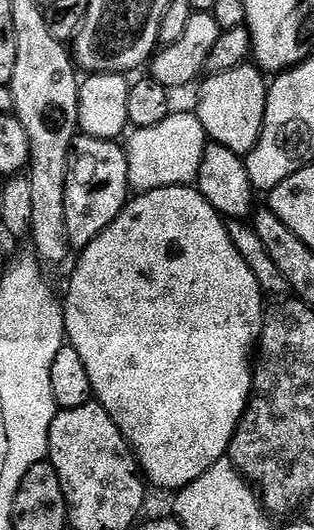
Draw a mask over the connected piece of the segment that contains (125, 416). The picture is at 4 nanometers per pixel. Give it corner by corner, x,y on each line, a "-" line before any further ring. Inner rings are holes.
193,186
184,187
165,187
164,189
152,189
135,194
133,198
126,204
126,208
118,214
112,221
112,225
108,225
108,229
104,229
97,235
87,247
81,248
78,259
78,268
74,271
74,276
70,279
70,292
64,298
64,314
66,316
66,339
69,346
76,349
76,353
80,353
84,365
88,369
88,377
92,380
92,389
94,390
93,398
104,409
108,409
108,413
112,417
112,421
116,421
116,425
120,429
120,433
126,439
127,443
134,451
134,455
138,459
138,466
142,469
142,474
151,484
155,483
158,487
163,487
169,493
177,493
182,487
187,487
192,481
196,481
196,477
200,477
200,473
204,473
212,465
216,465
220,460
227,458
230,450
230,442
238,428
238,422
241,421
243,413
246,412
246,404
250,402
250,386
254,383
254,373
252,370
252,352
256,347
256,337
262,333
262,317
264,314
264,296
260,285
256,281
256,277
252,277
252,269
248,269
248,265
244,265
244,257
240,257
240,253
236,253
236,245
232,245
232,241
226,232
226,223
216,209
212,209
212,205
208,205
208,201
204,201
204,197

